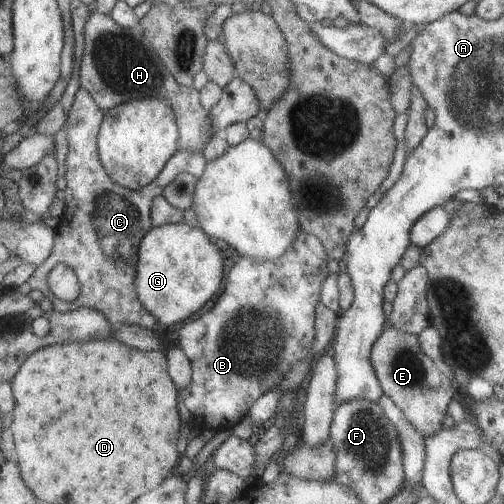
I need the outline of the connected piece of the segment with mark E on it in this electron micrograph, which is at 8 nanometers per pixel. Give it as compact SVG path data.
M387 325L380 338L374 342L370 352L372 352L370 362L374 366L374 372L380 381L384 395L390 396L398 404L404 416L414 424L414 428L425 439L441 430L448 404L459 396L458 390L455 383L434 365L431 358L426 356L420 346L418 335L406 334L403 330Z

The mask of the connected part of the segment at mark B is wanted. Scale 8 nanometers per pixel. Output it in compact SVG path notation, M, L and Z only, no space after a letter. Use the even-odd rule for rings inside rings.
M299 229L292 246L288 246L280 258L264 262L244 256L234 264L234 270L228 272L224 293L218 296L216 304L200 318L184 323L178 332L180 347L192 365L190 386L178 390L182 423L189 428L198 428L202 433L233 429L248 416L250 406L258 398L282 386L282 380L294 362L312 357L312 346L316 340L315 308L321 302L324 280L329 276L329 259L318 238Z

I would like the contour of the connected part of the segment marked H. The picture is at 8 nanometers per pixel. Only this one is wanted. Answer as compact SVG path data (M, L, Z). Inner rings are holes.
M93 8L84 32L85 46L79 71L80 87L94 98L98 108L106 113L129 100L160 96L174 110L179 128L179 150L203 152L206 142L214 135L210 112L200 104L199 90L176 82L156 49L146 40L142 29L121 27L110 15Z

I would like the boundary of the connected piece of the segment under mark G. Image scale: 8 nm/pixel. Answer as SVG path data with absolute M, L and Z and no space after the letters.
M170 223L152 227L140 241L138 264L136 265L136 292L142 306L153 314L163 328L178 324L194 316L214 293L222 288L224 278L224 258L220 249L212 243L210 236L200 227L193 227L187 223Z

